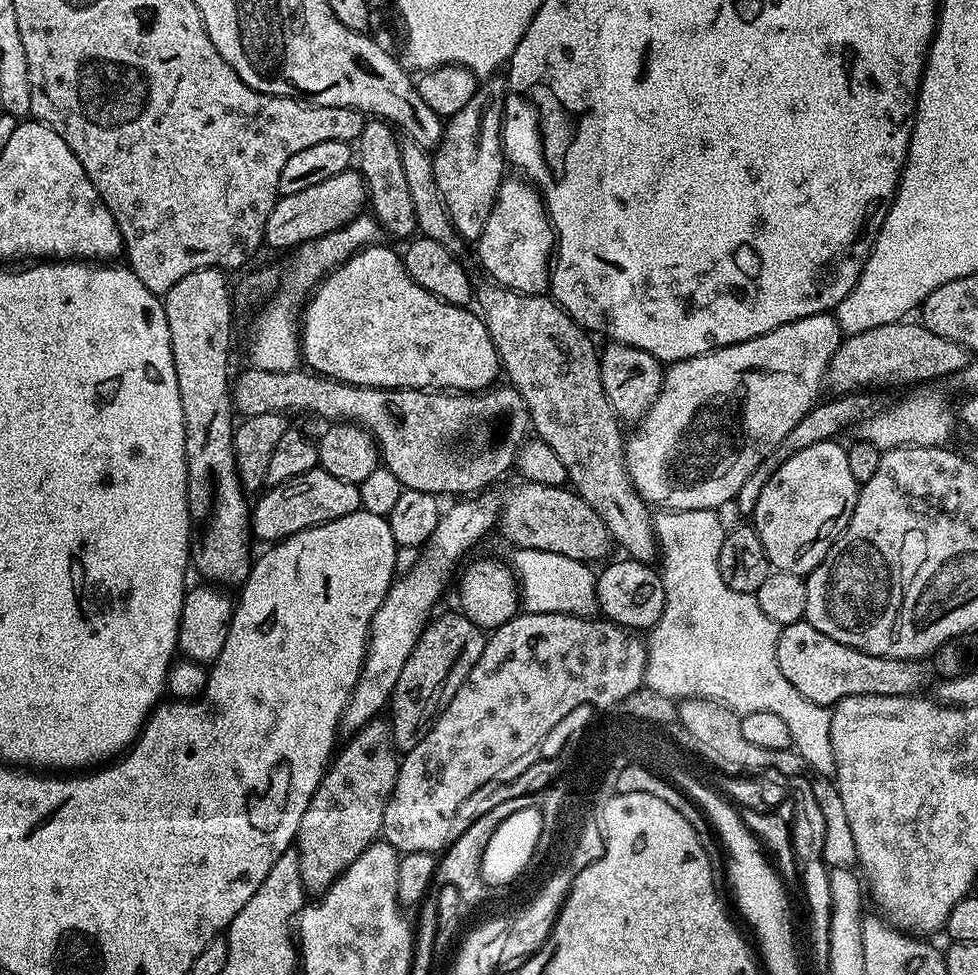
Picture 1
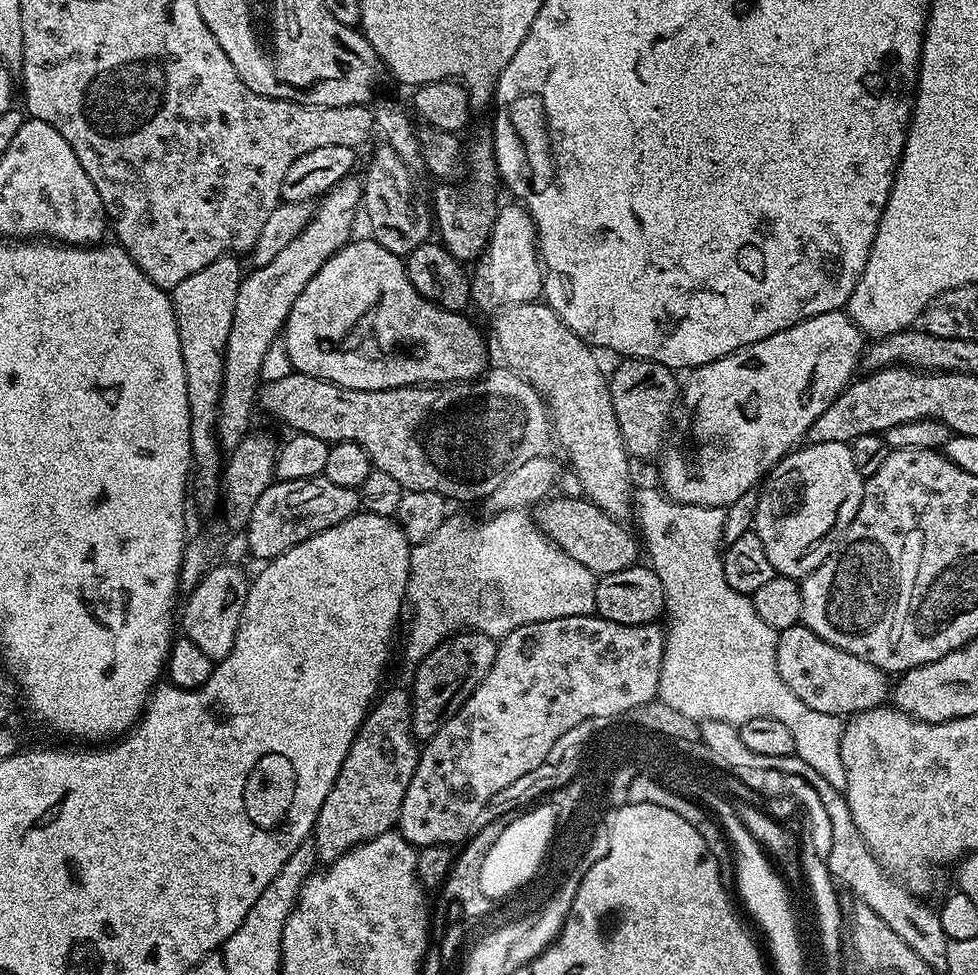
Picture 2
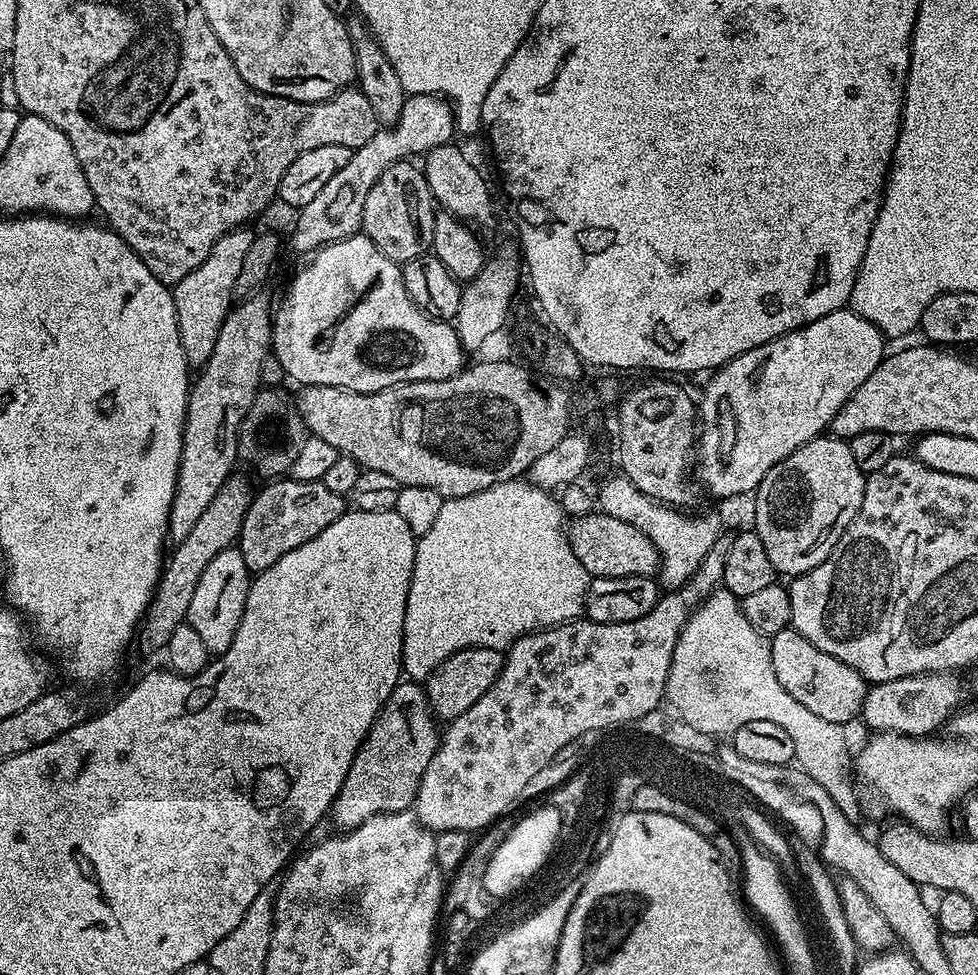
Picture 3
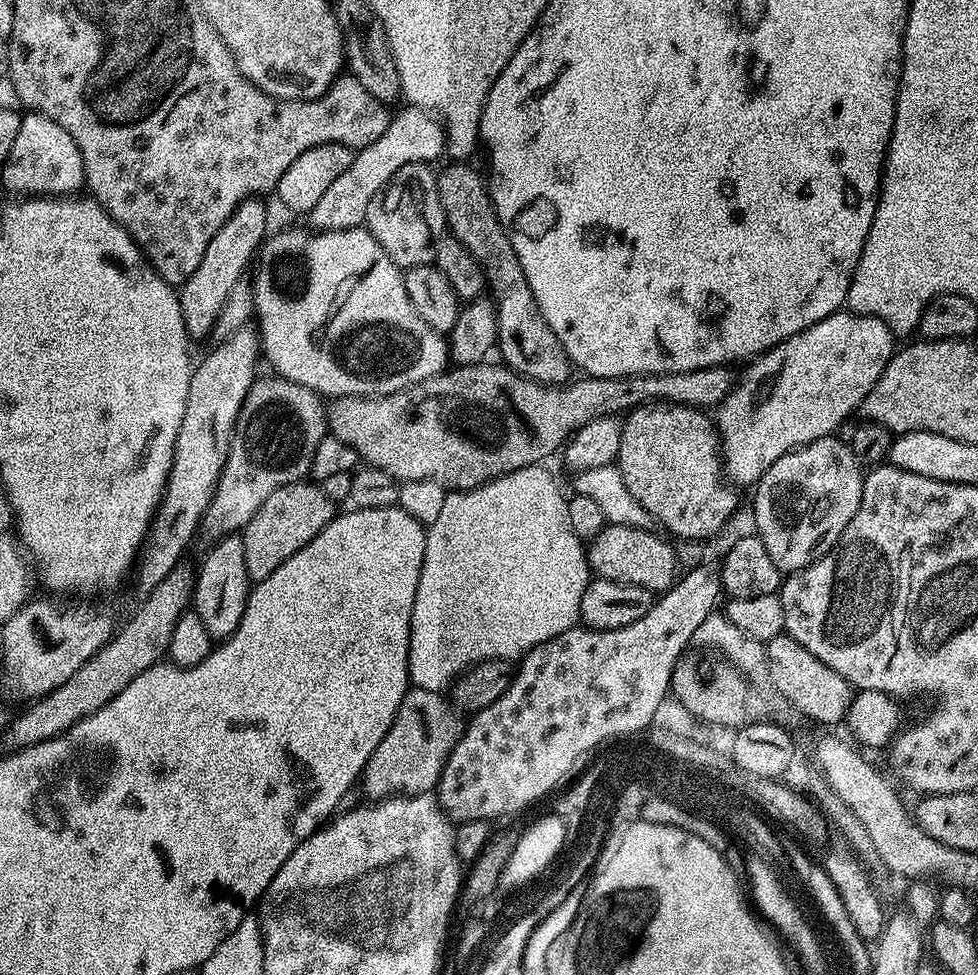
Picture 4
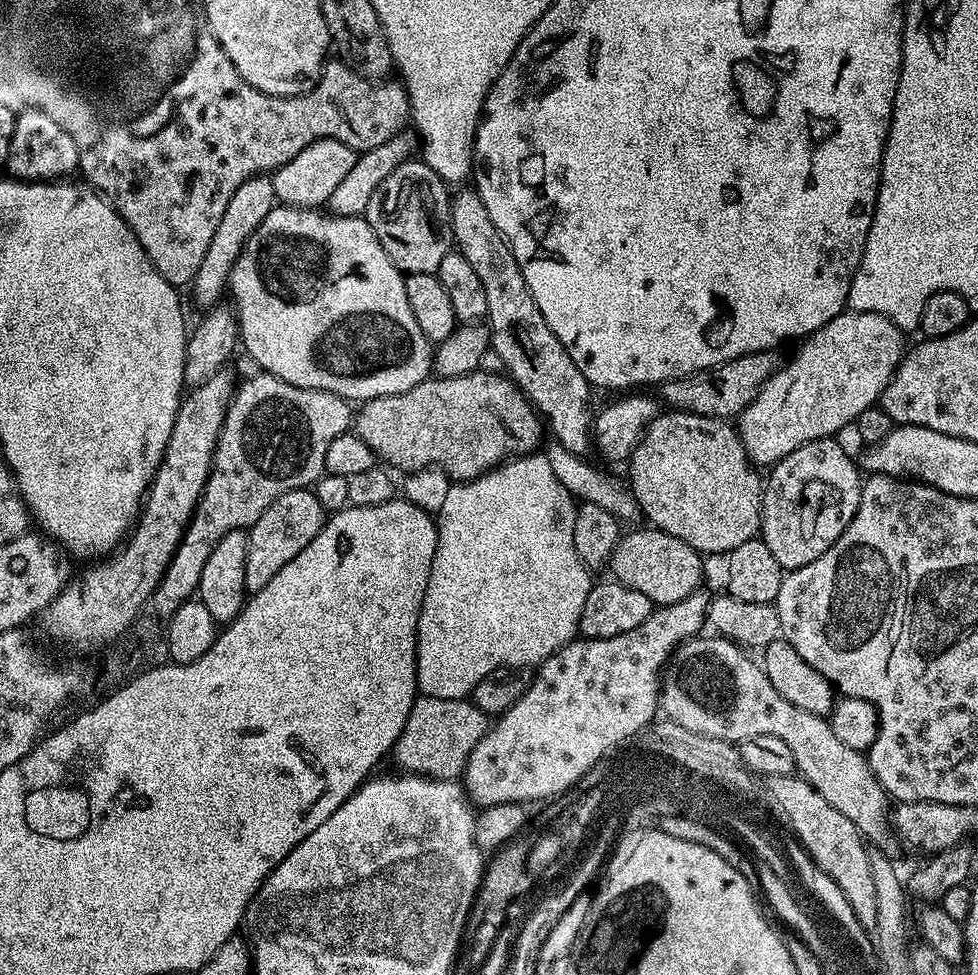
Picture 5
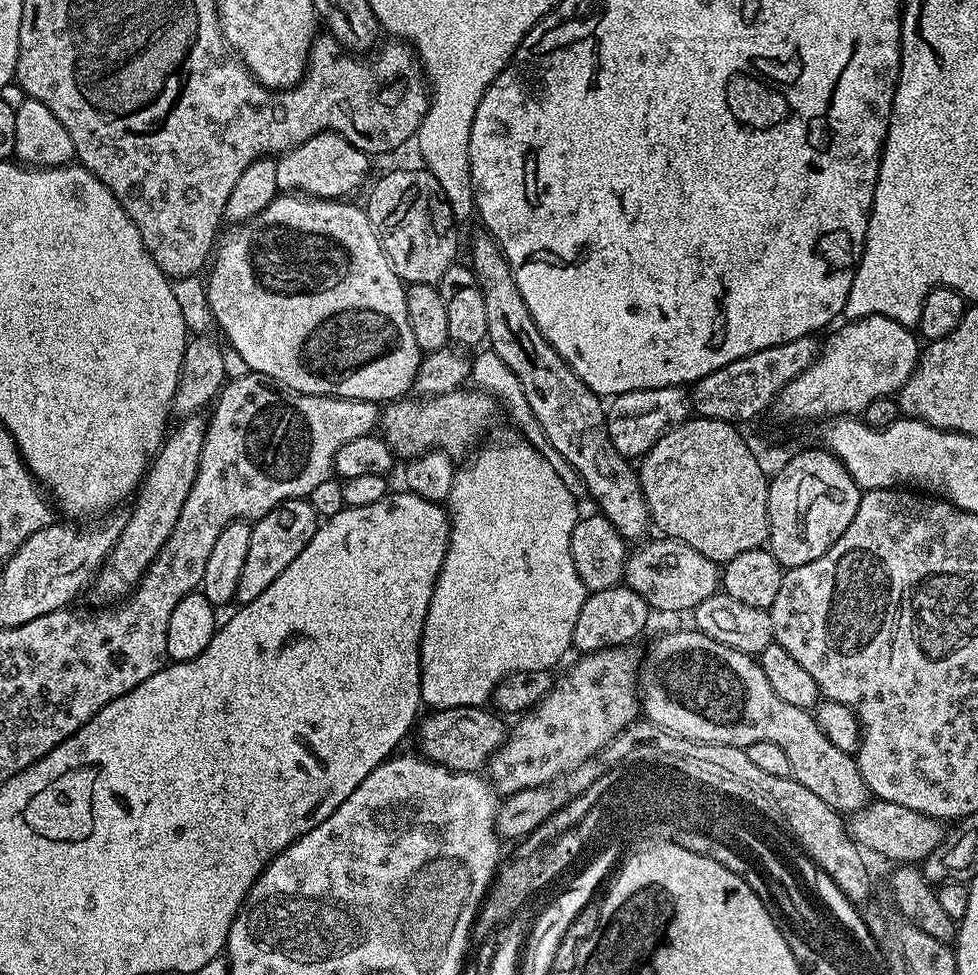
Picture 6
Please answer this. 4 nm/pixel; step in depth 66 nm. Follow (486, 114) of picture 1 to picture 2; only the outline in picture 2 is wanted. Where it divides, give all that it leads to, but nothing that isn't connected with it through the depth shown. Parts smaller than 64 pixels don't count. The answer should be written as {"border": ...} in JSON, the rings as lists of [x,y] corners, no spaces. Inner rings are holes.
{"border":[[[487,131],[480,132],[472,140],[472,145],[466,148],[466,172],[468,168],[468,184],[461,188],[448,188],[452,186],[440,186],[436,192],[436,204],[434,200],[434,228],[438,233],[439,243],[445,250],[454,254],[454,258],[461,262],[475,262],[486,250],[490,230],[496,221],[498,203],[496,204],[496,184],[498,188],[498,173],[496,171],[496,153],[492,150],[492,136]]]}

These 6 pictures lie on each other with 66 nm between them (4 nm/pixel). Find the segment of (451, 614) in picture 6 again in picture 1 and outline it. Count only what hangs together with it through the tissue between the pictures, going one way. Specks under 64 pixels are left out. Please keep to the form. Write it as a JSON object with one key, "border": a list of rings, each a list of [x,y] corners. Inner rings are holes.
{"border":[[[516,548],[513,553],[510,563],[518,577],[523,611],[561,612],[589,618],[597,615],[597,573],[591,572],[588,569],[591,567],[585,561],[530,548]]]}

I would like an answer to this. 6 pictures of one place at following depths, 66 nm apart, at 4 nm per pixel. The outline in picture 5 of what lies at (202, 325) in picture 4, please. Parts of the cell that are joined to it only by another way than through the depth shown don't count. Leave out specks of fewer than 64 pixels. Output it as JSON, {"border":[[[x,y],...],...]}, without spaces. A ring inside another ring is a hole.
{"border":[[[271,175],[252,176],[238,190],[234,190],[234,198],[226,205],[226,214],[222,214],[222,222],[218,222],[218,230],[214,230],[214,238],[210,238],[210,246],[206,246],[206,258],[202,258],[202,266],[198,266],[198,274],[194,274],[190,291],[207,310],[221,303],[220,295],[225,295],[228,286],[228,275],[232,272],[238,254],[244,249],[244,243],[262,226],[266,214],[277,207],[278,201],[274,194]]]}

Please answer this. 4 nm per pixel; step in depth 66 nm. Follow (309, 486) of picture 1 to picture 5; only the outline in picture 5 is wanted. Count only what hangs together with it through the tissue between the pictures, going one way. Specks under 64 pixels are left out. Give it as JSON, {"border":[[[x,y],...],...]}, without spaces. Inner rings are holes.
{"border":[[[311,487],[290,490],[274,498],[262,518],[258,518],[258,522],[247,529],[245,589],[252,594],[262,590],[262,586],[266,586],[266,582],[270,582],[270,578],[274,578],[274,574],[278,574],[278,570],[286,566],[286,562],[302,554],[302,550],[306,550],[310,542],[314,542],[314,538],[324,529],[325,519],[325,510]]]}

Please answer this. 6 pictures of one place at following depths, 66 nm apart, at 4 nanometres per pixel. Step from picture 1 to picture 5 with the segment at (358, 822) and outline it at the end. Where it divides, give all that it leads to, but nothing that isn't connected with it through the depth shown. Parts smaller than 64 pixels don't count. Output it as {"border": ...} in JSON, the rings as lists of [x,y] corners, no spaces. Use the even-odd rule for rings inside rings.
{"border":[[[417,695],[412,704],[410,714],[406,718],[406,726],[396,740],[396,747],[392,749],[391,759],[396,759],[397,769],[413,776],[430,776],[433,780],[456,780],[463,773],[466,762],[470,758],[470,750],[481,738],[488,733],[490,717],[483,712],[471,699],[443,700]]]}

